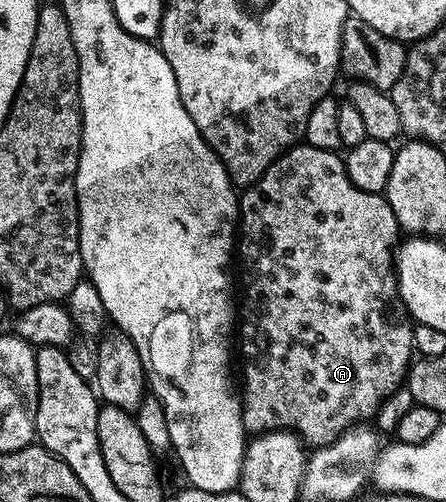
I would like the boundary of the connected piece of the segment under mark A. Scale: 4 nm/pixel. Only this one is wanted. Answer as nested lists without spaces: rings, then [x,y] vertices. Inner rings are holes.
[[[295,144],[290,147],[286,153],[280,155],[275,162],[260,176],[260,180],[254,183],[241,195],[240,198],[240,254],[242,250],[242,262],[246,265],[246,299],[243,300],[242,306],[246,309],[246,323],[242,326],[242,374],[246,377],[246,383],[241,383],[240,397],[242,399],[242,424],[244,428],[254,436],[263,432],[271,432],[273,430],[288,430],[298,435],[307,447],[317,448],[328,445],[330,442],[336,441],[346,430],[357,427],[359,424],[366,424],[377,415],[381,409],[383,402],[390,397],[395,390],[403,385],[404,379],[410,369],[410,363],[415,357],[414,349],[414,327],[415,323],[411,319],[411,314],[406,310],[405,302],[401,298],[398,290],[398,275],[395,269],[396,250],[399,245],[400,227],[396,216],[392,212],[392,208],[388,204],[388,200],[382,194],[373,194],[372,192],[364,192],[360,188],[356,188],[356,184],[350,182],[350,177],[346,171],[346,163],[333,150],[325,150],[324,148],[316,148],[305,144]]]

